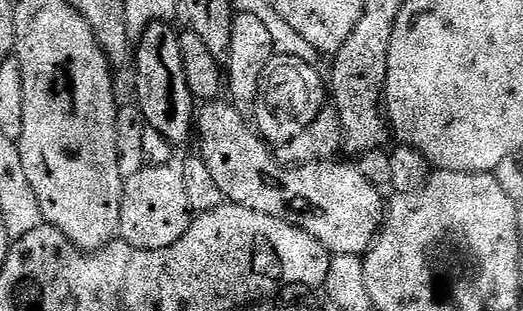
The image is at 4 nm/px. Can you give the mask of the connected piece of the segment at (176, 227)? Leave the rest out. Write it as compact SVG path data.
M147 165L126 180L118 229L118 234L125 242L141 249L165 249L191 227L193 210L191 199L187 196L187 183L173 168L171 165Z

